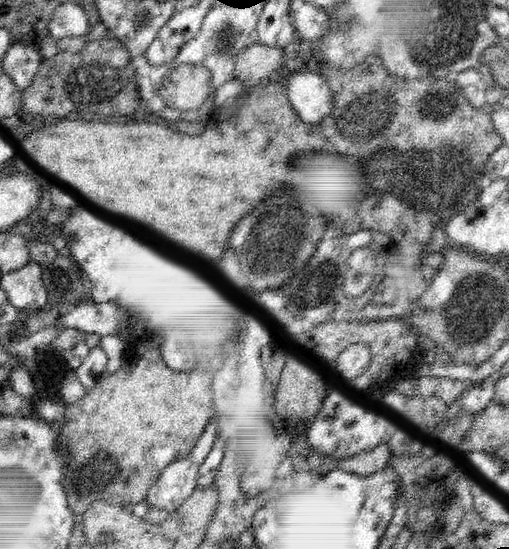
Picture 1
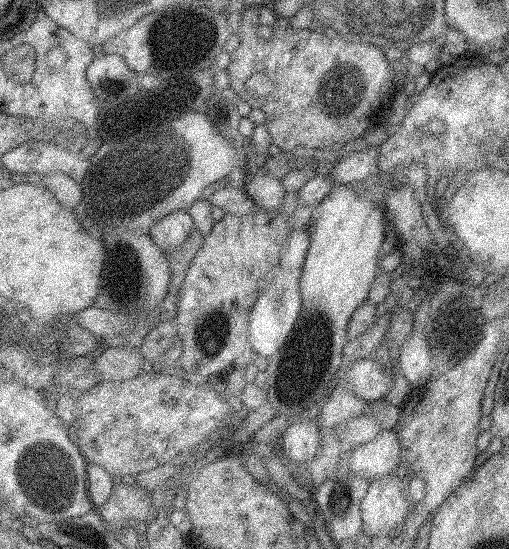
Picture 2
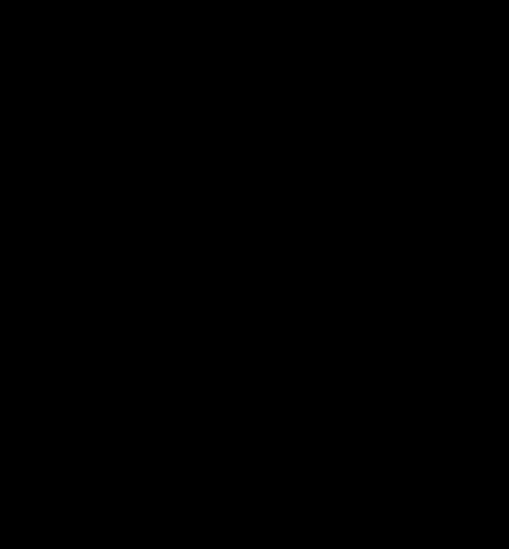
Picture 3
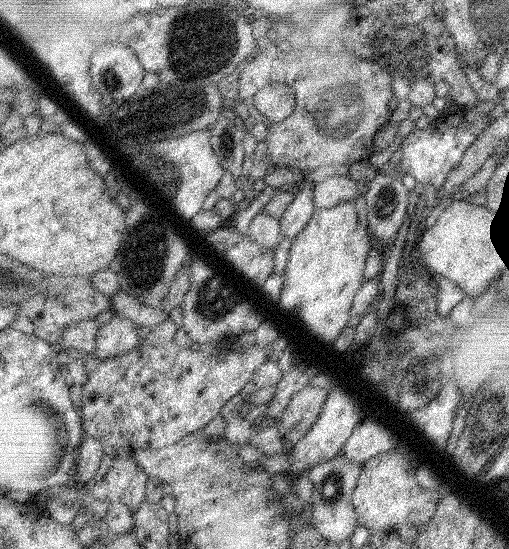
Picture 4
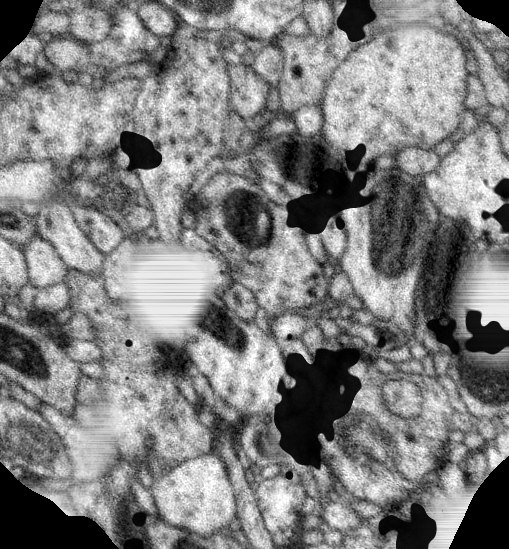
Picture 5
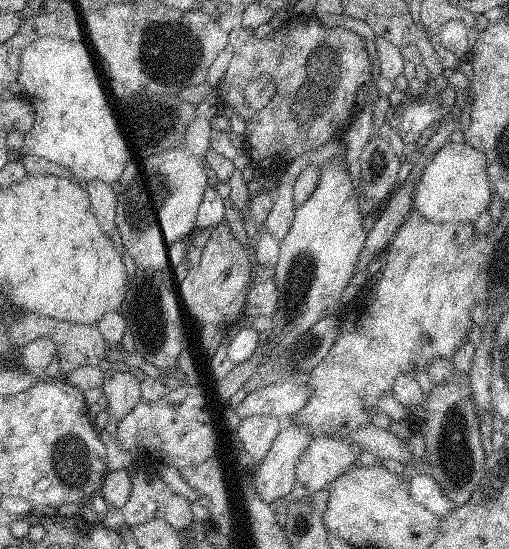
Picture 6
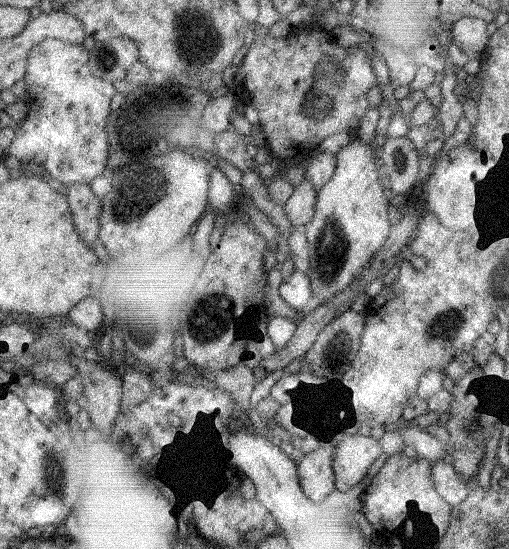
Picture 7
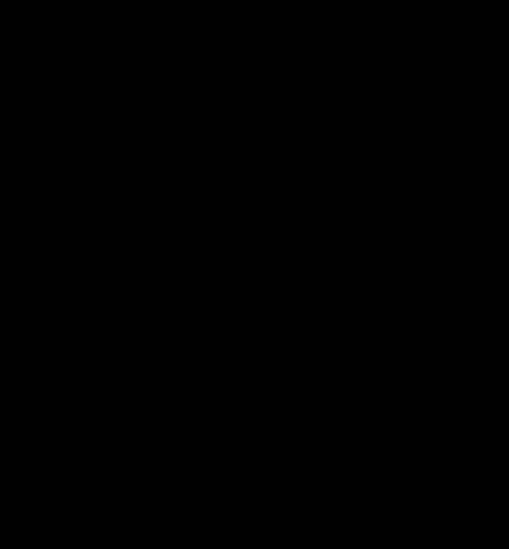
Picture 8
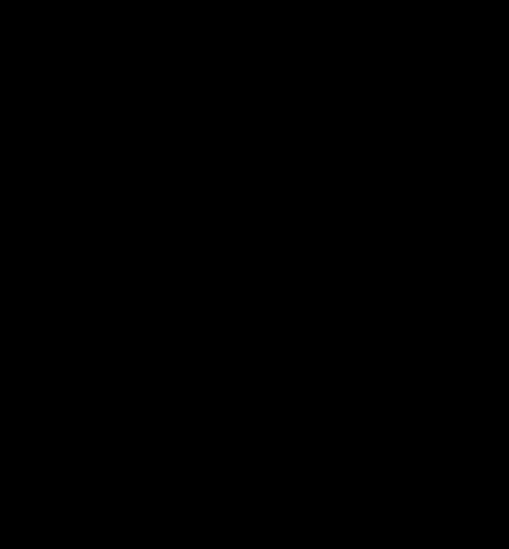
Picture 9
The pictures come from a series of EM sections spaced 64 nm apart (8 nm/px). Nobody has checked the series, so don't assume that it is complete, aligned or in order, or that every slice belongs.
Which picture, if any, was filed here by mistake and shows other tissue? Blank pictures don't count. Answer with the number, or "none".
1

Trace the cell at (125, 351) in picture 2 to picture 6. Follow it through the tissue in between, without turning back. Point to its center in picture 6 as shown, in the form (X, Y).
(123, 391)

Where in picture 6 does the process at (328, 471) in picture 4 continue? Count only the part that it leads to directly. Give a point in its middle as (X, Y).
(307, 530)

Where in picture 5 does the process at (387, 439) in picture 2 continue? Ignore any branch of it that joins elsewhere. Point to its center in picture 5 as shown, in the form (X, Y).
(45, 269)

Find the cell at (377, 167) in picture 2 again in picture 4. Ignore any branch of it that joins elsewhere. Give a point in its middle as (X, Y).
(334, 189)

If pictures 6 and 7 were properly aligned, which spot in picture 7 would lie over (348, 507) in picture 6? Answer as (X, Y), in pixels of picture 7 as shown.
(379, 502)

